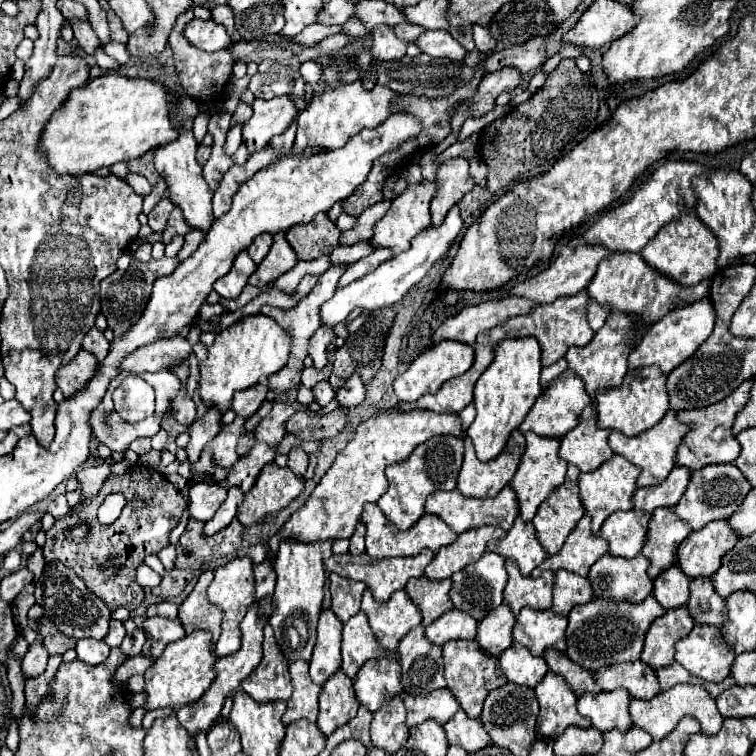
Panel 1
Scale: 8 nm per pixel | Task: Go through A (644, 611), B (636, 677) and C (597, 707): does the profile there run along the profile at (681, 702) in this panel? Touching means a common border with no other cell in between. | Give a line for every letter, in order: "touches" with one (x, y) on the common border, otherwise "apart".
A: apart
B: touches (646, 699)
C: touches (629, 712)

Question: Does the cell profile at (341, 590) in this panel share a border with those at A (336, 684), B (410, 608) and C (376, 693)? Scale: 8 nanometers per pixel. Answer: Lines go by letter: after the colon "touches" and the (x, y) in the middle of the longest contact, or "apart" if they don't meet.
A: apart
B: touches (361, 599)
C: apart

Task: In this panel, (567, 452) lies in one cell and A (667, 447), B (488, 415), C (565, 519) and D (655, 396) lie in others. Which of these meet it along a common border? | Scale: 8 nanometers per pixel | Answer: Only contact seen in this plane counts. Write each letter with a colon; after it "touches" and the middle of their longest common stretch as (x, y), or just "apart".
A: touches (609, 444)
B: apart
C: touches (576, 466)
D: touches (597, 419)

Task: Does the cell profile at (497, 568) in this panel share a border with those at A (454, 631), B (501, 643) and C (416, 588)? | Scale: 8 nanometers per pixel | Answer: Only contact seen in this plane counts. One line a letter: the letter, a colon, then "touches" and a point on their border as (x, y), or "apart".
A: touches (467, 613)
B: touches (491, 611)
C: touches (449, 593)

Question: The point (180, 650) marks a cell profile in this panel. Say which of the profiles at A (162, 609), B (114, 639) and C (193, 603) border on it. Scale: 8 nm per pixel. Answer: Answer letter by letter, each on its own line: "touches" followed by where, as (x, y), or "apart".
A: apart
B: apart
C: touches (206, 630)

